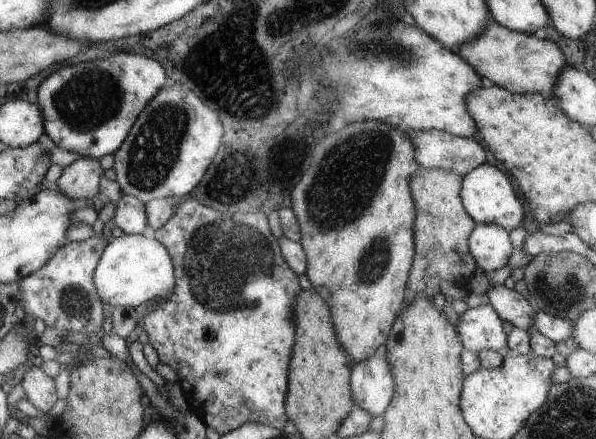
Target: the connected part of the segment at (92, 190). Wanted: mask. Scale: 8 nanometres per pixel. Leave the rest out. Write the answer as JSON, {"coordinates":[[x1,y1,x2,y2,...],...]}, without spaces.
{"coordinates":[[81,157,62,168,55,180,56,187,62,195,79,203,86,203,98,194,98,182,102,175,98,159]]}

